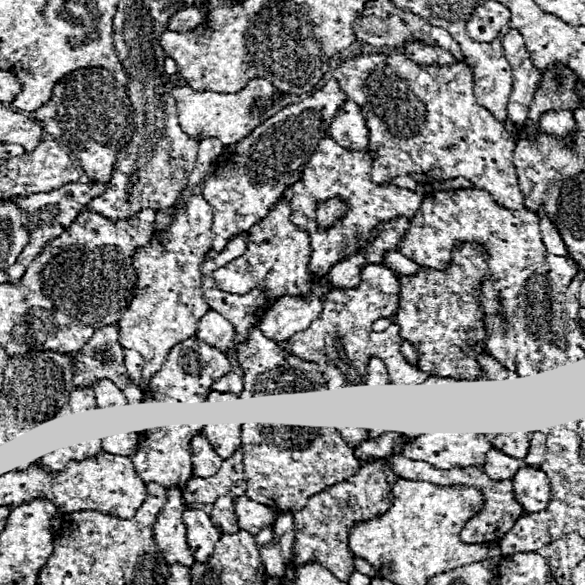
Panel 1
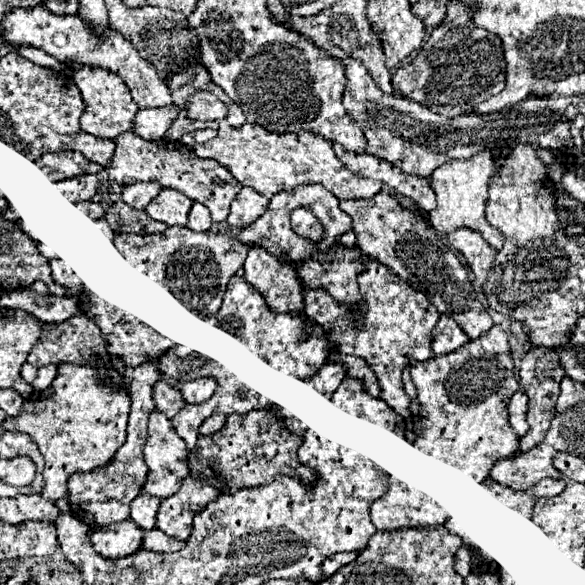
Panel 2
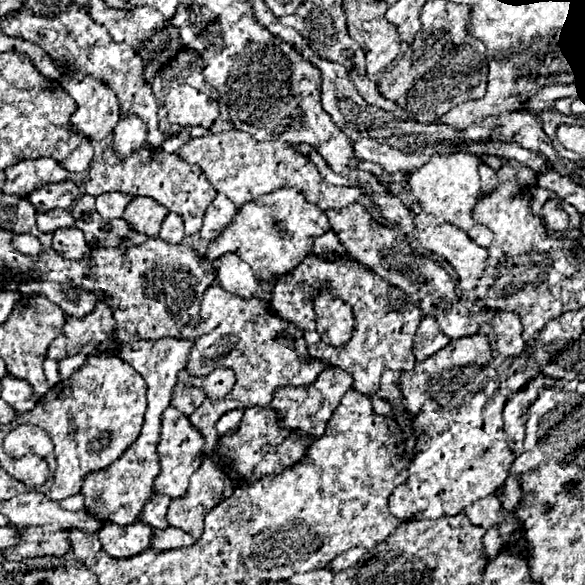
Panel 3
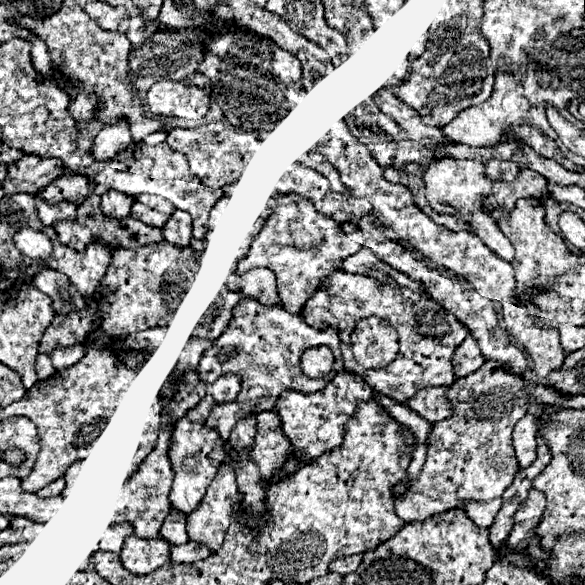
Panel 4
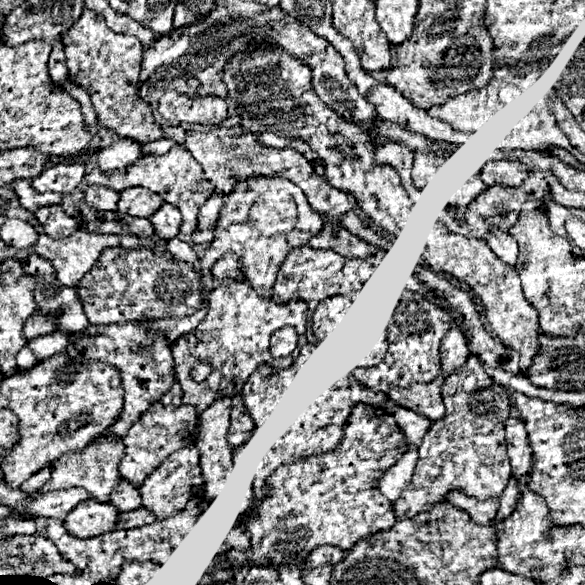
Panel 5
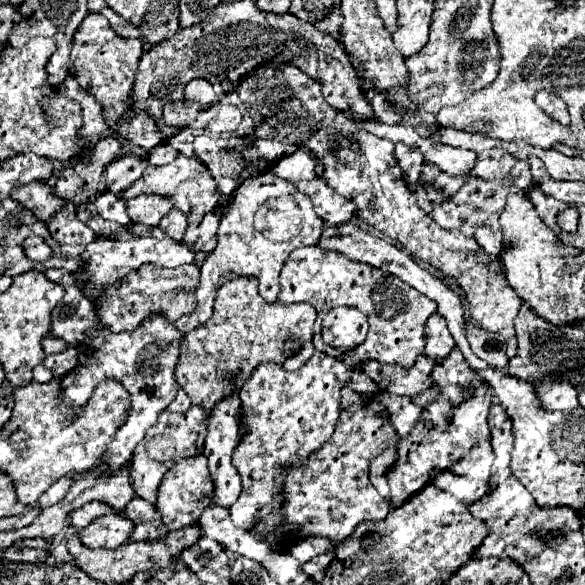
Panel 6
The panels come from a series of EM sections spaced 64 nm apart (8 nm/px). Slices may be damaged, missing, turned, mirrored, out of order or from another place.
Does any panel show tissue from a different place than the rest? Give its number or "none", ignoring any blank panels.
none

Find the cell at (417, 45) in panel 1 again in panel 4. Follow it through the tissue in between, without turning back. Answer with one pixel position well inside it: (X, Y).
(526, 430)

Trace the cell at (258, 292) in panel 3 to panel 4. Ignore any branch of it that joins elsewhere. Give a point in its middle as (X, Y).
(260, 283)

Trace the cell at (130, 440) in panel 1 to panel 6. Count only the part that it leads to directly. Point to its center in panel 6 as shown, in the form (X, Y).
(126, 172)

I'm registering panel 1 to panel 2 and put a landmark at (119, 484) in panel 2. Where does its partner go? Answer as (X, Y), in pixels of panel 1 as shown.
(473, 491)

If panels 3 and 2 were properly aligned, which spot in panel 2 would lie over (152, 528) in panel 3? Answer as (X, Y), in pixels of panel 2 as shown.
(138, 528)

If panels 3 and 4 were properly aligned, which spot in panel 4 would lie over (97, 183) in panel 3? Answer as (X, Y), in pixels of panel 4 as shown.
(106, 182)

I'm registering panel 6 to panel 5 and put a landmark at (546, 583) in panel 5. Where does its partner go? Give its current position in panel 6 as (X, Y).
(529, 569)

